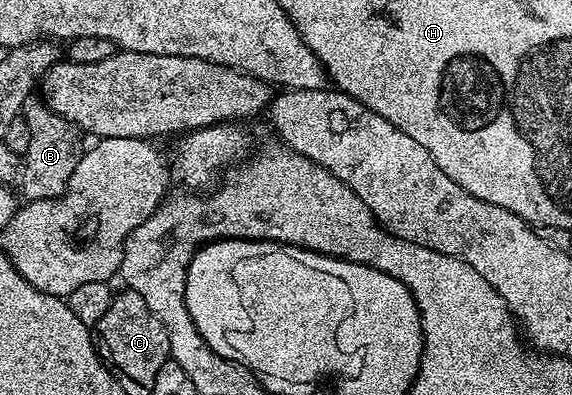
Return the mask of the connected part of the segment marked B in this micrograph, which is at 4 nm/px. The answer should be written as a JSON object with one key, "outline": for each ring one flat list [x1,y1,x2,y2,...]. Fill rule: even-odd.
{"outline":[[38,96,24,100,21,117,25,118,28,124,28,132,32,132,32,141,28,144,22,167,20,189,26,197,23,199,39,202,58,198,68,188,72,172,76,172,76,164,84,153,83,135,78,127,72,125,64,116,54,113,49,102]]}

